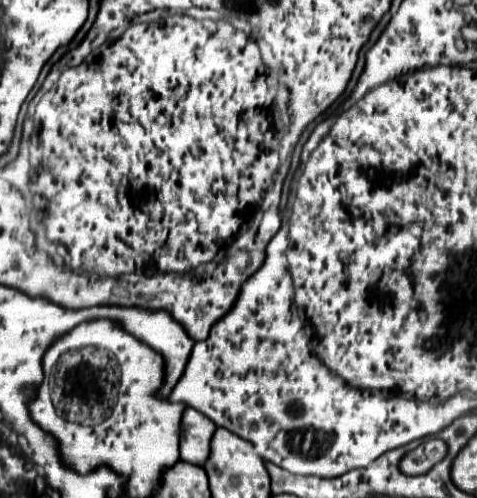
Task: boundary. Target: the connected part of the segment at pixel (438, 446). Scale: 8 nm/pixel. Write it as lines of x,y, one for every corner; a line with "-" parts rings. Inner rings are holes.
430,438
426,444
420,444
418,448
404,454
400,460
400,472
406,476
418,476
428,472
440,458
446,454
446,444
440,438

